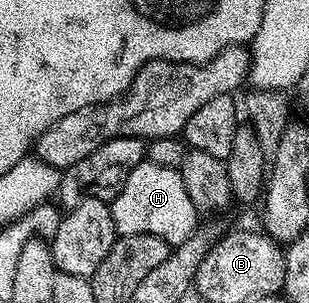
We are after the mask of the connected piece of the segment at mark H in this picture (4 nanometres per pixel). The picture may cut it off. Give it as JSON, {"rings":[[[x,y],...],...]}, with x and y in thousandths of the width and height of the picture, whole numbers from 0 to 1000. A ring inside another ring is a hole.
{"rings":[[[479,531],[424,558],[385,650],[366,657],[359,693],[382,779],[498,776],[540,795],[560,822],[628,785],[634,762],[625,759],[644,733],[631,677],[618,677],[618,650],[605,650],[605,611],[592,611],[583,561]]]}

